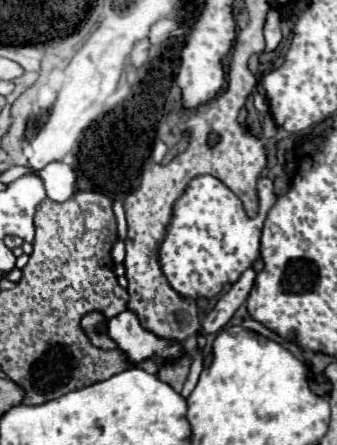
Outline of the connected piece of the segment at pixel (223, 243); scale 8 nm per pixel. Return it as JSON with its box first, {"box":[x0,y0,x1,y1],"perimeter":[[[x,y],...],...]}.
{"box":[158,174,278,300],"perimeter":[[[210,174],[192,178],[184,194],[174,202],[158,256],[162,274],[182,298],[196,300],[216,296],[224,284],[234,284],[260,256],[262,224],[278,196],[274,194],[270,178],[260,178],[258,190],[264,192],[264,206],[260,206],[254,218],[248,218],[238,196]]]}

